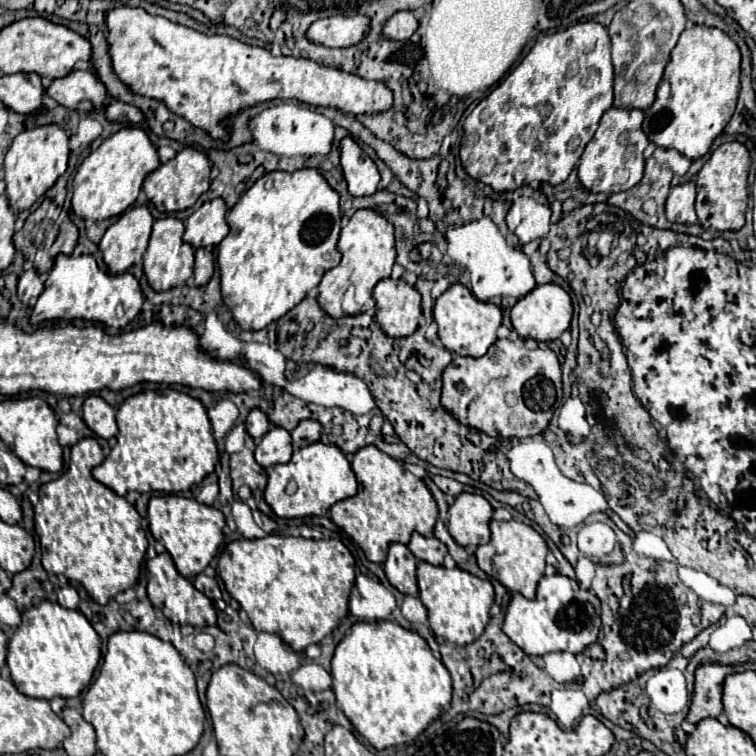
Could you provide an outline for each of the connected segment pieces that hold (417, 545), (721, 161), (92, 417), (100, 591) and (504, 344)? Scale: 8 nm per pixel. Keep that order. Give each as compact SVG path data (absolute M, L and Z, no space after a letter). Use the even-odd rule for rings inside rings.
M418 532L412 534L408 548L420 562L428 562L428 564L434 564L434 566L442 566L444 556L446 556L446 546L440 540L426 538Z
M726 142L716 148L710 160L696 176L698 198L696 198L696 214L702 228L714 228L718 232L740 230L744 226L744 214L748 204L748 170L750 170L750 154L740 142Z
M88 396L84 400L84 422L86 426L98 434L104 440L110 440L112 436L118 434L118 426L116 426L116 418L114 418L114 408L104 402L100 396Z
M96 438L76 442L72 446L68 472L40 486L40 502L34 508L44 570L80 582L98 604L106 604L118 592L136 586L140 564L148 548L136 508L92 478L92 468L102 464L102 460L104 452Z
M496 340L482 358L456 356L444 370L442 406L462 424L488 436L540 434L562 400L562 372L550 348L528 350L524 340Z

